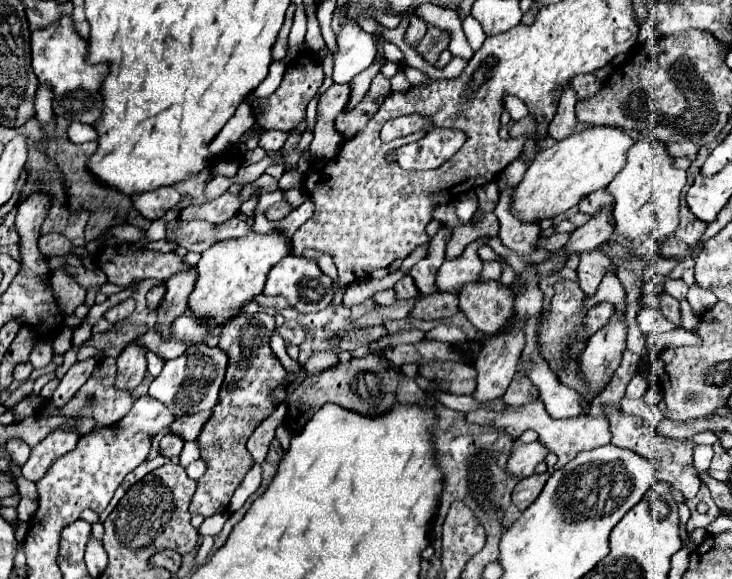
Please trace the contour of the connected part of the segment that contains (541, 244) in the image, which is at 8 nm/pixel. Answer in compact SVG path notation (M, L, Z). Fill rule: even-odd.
M556 232L556 234L548 236L548 238L540 236L538 242L536 242L536 248L544 248L544 250L548 250L548 252L558 252L558 250L568 242L568 236L570 236L570 234L560 234L560 232Z

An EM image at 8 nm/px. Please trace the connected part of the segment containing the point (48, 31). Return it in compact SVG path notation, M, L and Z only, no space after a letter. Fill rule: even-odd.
M60 16L50 26L34 30L30 44L32 44L32 68L38 76L38 80L42 84L48 84L54 90L52 108L54 108L56 116L66 118L70 122L94 124L102 112L102 98L98 94L98 88L108 74L108 64L94 66L94 64L86 62L88 42L84 42L74 32L72 18ZM78 90L86 90L86 92L78 92Z

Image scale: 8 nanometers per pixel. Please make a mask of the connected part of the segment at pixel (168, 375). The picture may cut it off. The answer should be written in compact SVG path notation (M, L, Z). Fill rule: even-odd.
M192 344L182 356L168 360L160 372L150 384L150 396L162 402L174 416L186 416L192 412L212 410L220 386L224 382L224 372L228 366L228 354L222 352L218 346L210 348L206 344Z

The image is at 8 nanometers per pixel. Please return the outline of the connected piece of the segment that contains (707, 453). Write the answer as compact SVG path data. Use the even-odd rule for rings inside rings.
M698 445L698 448L694 448L694 468L696 472L704 472L708 470L710 466L710 460L712 460L712 446L709 445Z

